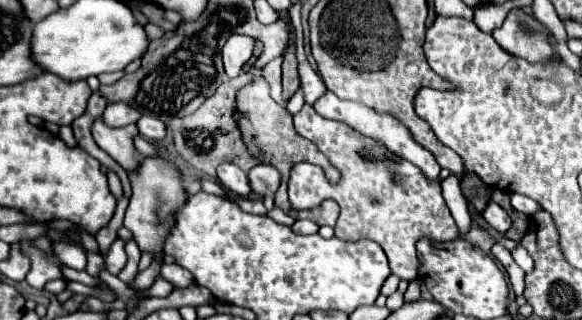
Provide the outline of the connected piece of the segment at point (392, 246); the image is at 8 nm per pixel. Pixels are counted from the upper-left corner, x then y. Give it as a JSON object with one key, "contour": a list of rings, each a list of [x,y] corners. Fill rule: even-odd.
{"contour":[[[304,105],[302,111],[294,115],[294,129],[306,137],[308,141],[312,141],[328,159],[330,163],[342,171],[342,181],[338,185],[330,185],[324,177],[322,167],[312,165],[312,163],[298,163],[290,169],[290,179],[288,179],[288,199],[290,205],[296,211],[302,209],[314,209],[318,207],[322,201],[326,199],[334,199],[340,205],[340,217],[336,223],[336,237],[356,237],[356,239],[346,239],[346,241],[358,241],[358,239],[370,239],[376,241],[388,261],[390,261],[390,269],[394,275],[398,275],[400,279],[414,279],[418,275],[418,259],[416,259],[416,243],[424,237],[432,239],[432,241],[452,241],[458,235],[458,227],[450,215],[450,209],[444,203],[444,197],[440,193],[440,185],[438,183],[430,183],[424,173],[412,165],[410,161],[398,159],[394,153],[390,153],[390,149],[380,143],[378,139],[366,137],[360,131],[352,129],[350,125],[342,123],[342,121],[334,121],[334,119],[326,119],[320,117],[312,106]]]}

